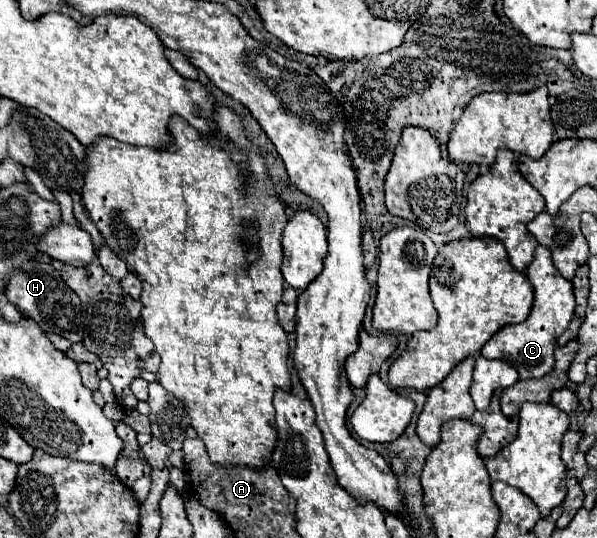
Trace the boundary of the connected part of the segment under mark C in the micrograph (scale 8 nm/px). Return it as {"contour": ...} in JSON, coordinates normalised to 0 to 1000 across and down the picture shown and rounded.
{"contour":[[[899,459],[889,493],[883,496],[883,519],[893,526],[896,559],[889,571],[886,589],[869,604],[853,604],[836,612],[806,649],[806,660],[816,667],[839,667],[869,690],[873,704],[903,704],[926,686],[926,649],[933,641],[933,626],[950,612],[960,574],[963,574],[963,548],[960,526],[950,522],[926,493],[923,467],[913,459]]]}

